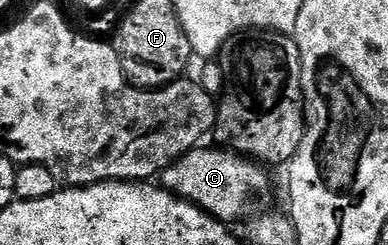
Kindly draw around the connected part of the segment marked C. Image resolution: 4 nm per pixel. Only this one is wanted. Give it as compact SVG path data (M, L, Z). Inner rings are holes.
M228 148L205 149L192 150L178 162L172 162L159 175L160 185L177 197L193 202L200 210L206 210L211 217L233 224L240 216L241 209L252 200L253 194L261 194L268 188L269 178L260 170L262 167L248 157Z

